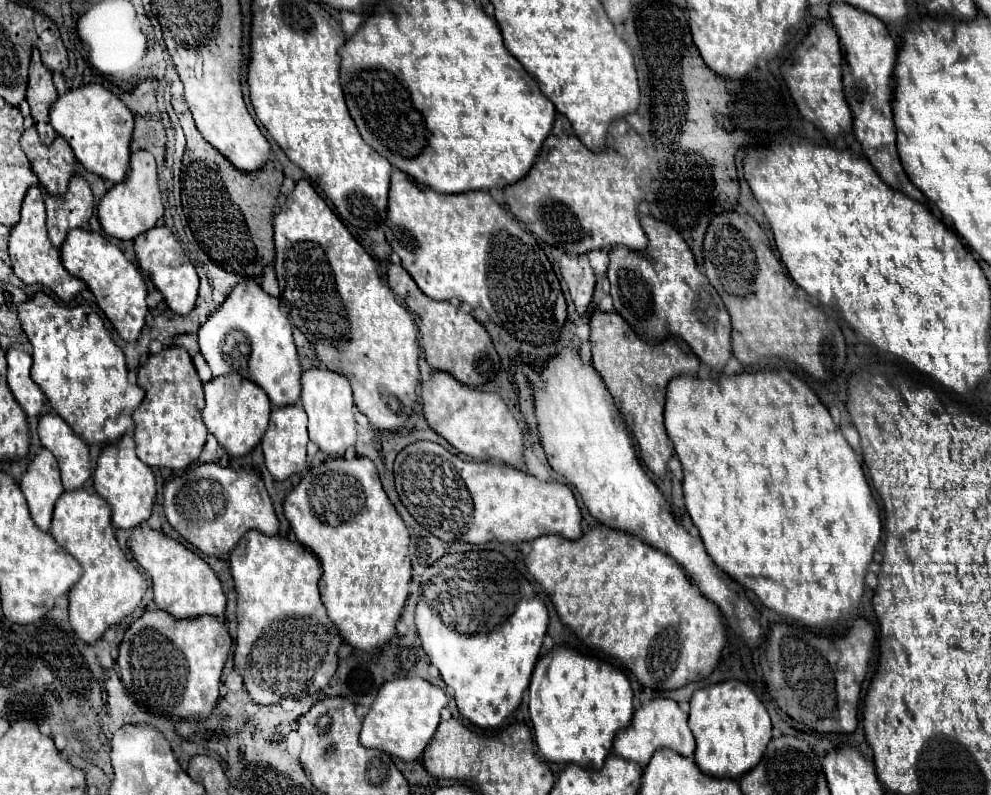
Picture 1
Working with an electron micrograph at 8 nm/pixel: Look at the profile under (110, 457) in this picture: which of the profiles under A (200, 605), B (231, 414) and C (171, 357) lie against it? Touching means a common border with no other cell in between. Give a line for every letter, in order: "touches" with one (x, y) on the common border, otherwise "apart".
A: touches (137, 526)
B: apart
C: touches (137, 454)

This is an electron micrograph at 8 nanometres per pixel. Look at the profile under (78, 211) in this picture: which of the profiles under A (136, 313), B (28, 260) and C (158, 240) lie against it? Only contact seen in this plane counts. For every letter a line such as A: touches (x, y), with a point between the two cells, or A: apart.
A: touches (68, 233)
B: touches (46, 221)
C: apart

